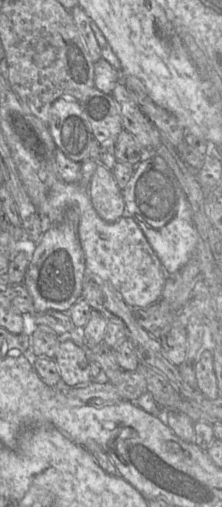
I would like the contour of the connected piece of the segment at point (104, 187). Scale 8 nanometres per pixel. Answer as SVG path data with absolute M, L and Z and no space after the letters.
M98 164L91 176L89 196L94 209L104 221L113 223L124 216L122 190L118 187L112 170L102 164Z

